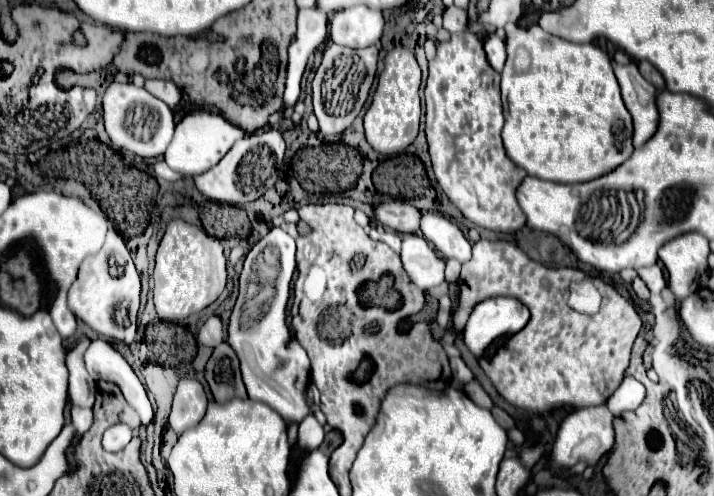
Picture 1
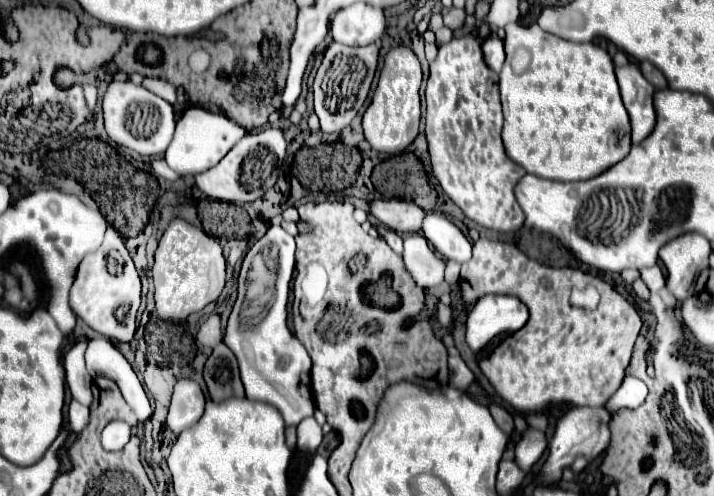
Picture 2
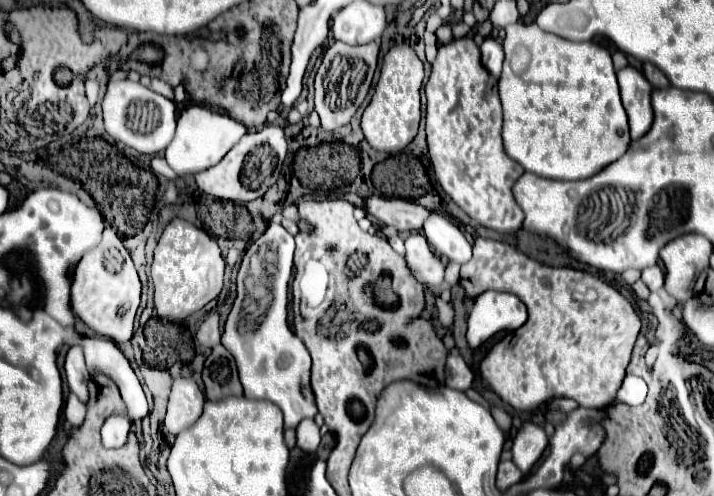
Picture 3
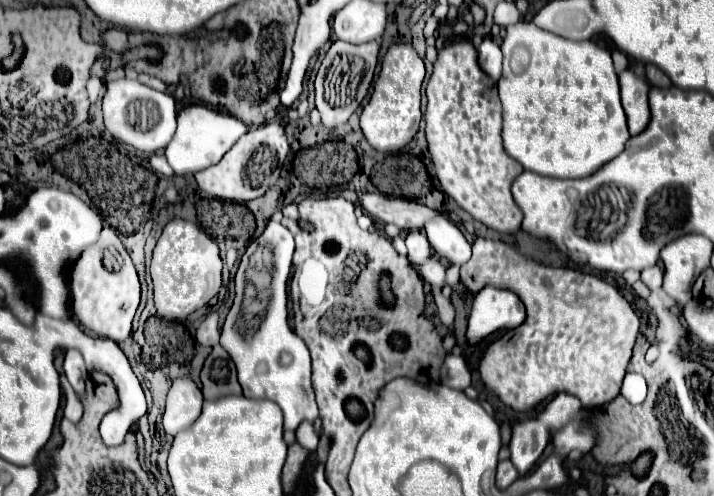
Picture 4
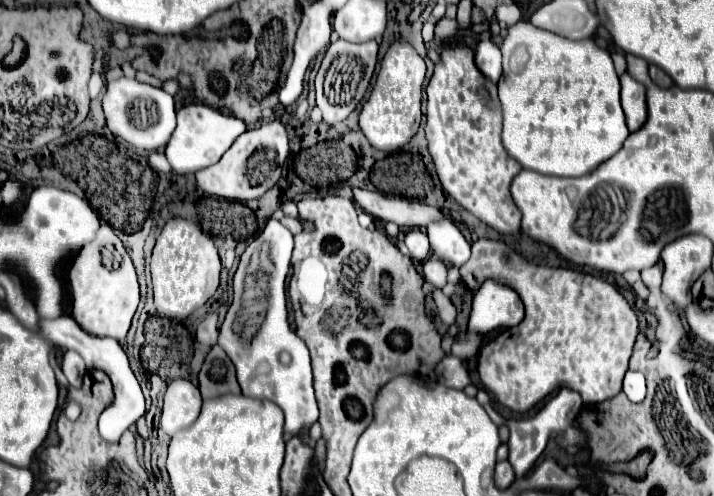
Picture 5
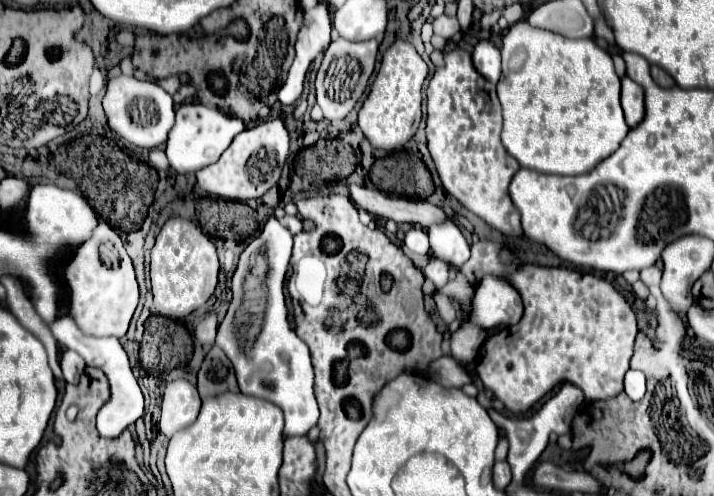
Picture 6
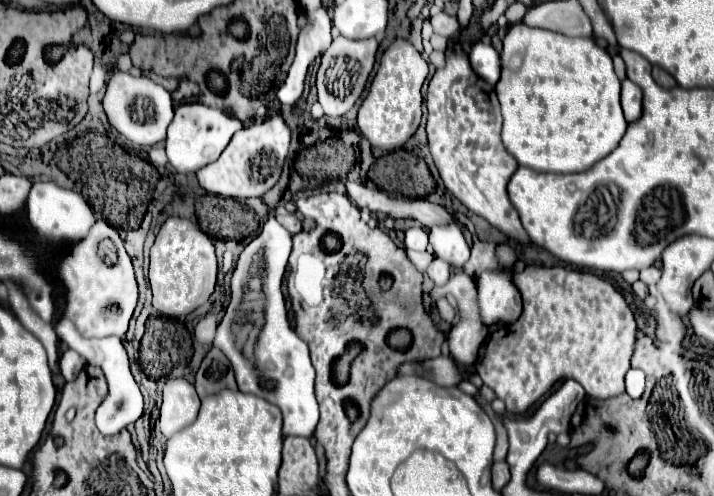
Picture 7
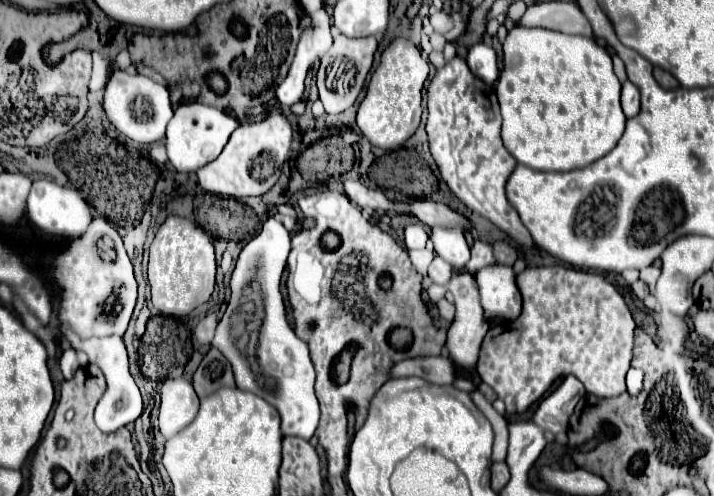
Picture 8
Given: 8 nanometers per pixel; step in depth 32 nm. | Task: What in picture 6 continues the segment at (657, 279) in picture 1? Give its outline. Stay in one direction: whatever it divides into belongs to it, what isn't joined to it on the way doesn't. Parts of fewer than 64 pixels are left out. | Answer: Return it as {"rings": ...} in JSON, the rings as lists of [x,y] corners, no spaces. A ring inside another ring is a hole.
{"rings":[[[650,266],[650,268],[644,268],[644,270],[640,272],[640,280],[642,280],[650,290],[658,290],[660,278],[662,278],[662,270],[660,270],[658,266]]]}

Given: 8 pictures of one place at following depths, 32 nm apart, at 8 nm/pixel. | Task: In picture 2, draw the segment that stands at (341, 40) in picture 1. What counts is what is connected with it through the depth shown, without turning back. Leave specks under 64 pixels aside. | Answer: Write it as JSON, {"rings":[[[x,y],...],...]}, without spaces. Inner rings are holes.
{"rings":[[[352,4],[338,10],[330,22],[334,42],[346,46],[368,46],[380,40],[384,32],[384,12],[368,4]]]}

